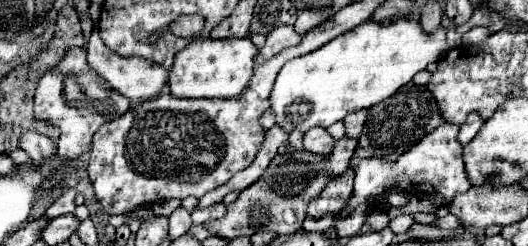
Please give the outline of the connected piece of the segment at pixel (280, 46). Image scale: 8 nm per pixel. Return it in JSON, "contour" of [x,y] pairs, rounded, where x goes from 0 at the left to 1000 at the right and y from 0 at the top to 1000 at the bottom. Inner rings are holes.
{"contour":[[[527,106],[523,122],[515,122],[515,130],[504,146],[504,179],[500,179],[500,195],[489,211],[489,244],[492,244],[492,252],[504,252],[504,244],[519,236],[523,220],[530,220],[534,203],[553,195],[553,187],[564,187],[568,163],[572,163],[572,146],[561,138],[553,106]]]}

